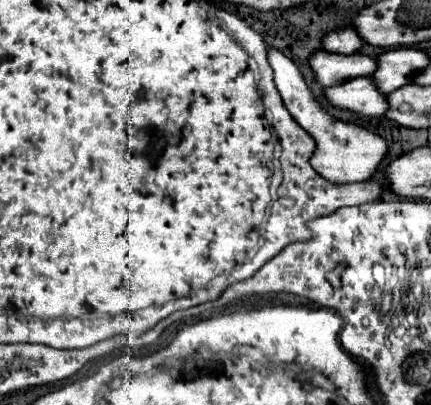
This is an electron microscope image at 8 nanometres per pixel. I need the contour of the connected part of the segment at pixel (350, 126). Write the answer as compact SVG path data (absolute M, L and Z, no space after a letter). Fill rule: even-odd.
M268 49L268 63L274 71L274 83L276 89L284 101L284 107L292 113L294 121L314 139L316 149L310 157L310 163L318 175L332 183L358 183L366 181L380 165L380 161L386 157L386 141L366 129L362 129L356 123L344 123L334 119L330 113L326 113L314 99L312 91L306 87L302 73L298 67L282 55L278 49Z

